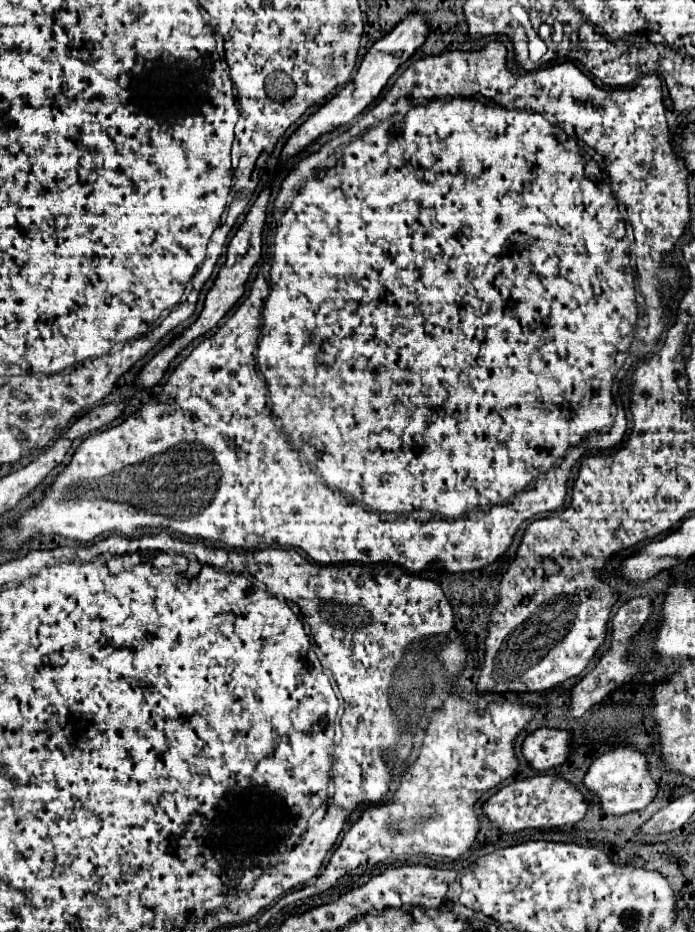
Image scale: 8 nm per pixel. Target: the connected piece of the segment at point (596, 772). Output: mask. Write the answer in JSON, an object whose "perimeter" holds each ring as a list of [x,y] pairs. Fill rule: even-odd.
{"perimeter":[[[616,748],[596,758],[582,782],[584,786],[588,786],[590,794],[598,798],[598,804],[604,810],[604,814],[610,814],[610,816],[622,816],[622,814],[646,808],[658,790],[658,784],[652,780],[646,768],[646,756],[632,748]]]}

